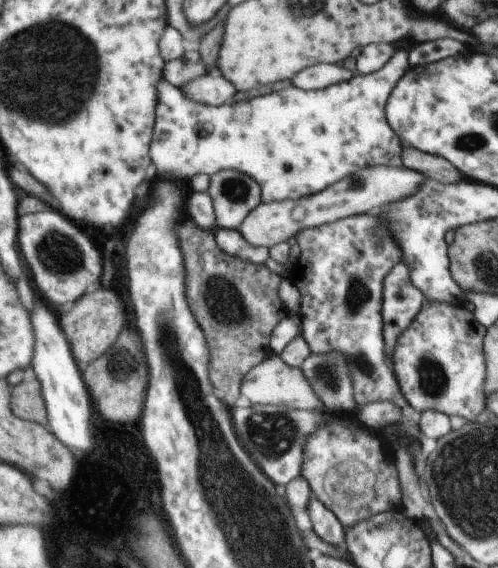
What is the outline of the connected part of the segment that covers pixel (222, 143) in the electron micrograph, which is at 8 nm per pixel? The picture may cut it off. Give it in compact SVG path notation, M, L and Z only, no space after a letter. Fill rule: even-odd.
M398 50L384 64L380 70L372 72L372 74L358 75L348 82L338 82L327 86L324 90L298 90L298 88L286 88L286 90L278 90L278 92L270 92L264 96L257 96L251 99L245 99L237 103L230 102L217 107L211 107L204 103L194 102L193 99L185 93L180 87L173 86L166 80L161 78L158 81L158 108L157 108L157 124L153 134L153 144L151 145L151 159L157 168L158 178L174 178L174 180L190 180L197 174L207 174L209 177L216 174L222 169L236 169L258 183L261 187L261 202L267 203L270 201L296 201L302 200L306 196L321 192L324 188L329 188L333 182L340 181L342 177L353 174L359 171L358 168L366 166L366 164L392 164L392 166L400 166L400 140L398 136L390 130L390 126L384 120L384 102L390 94L390 90L394 88L397 80L402 76L407 68L407 53Z

